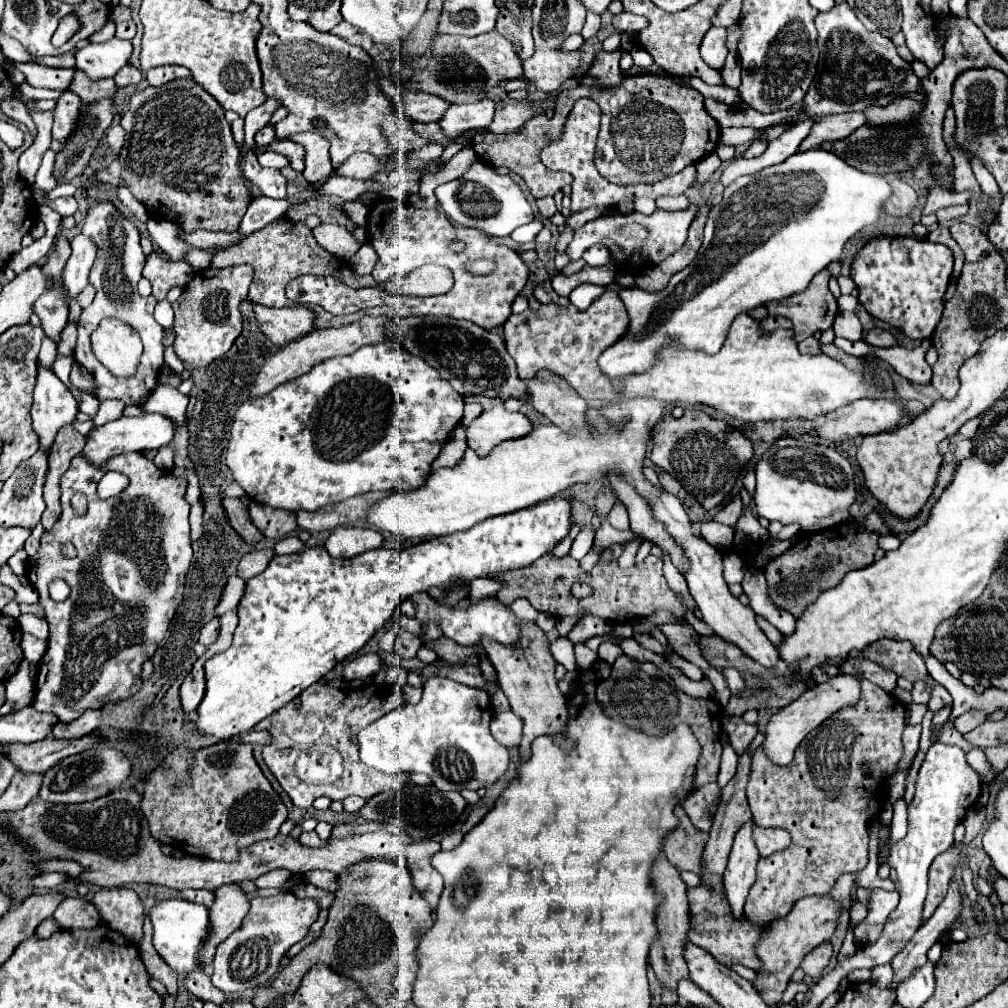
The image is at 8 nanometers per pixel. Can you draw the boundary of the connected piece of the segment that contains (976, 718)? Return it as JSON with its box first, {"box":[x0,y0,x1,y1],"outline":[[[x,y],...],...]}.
{"box":[955,710,989,734],"outline":[[[967,710],[965,714],[957,716],[955,718],[955,728],[961,732],[961,734],[967,734],[971,732],[973,728],[977,728],[979,724],[983,724],[987,720],[989,714],[985,714],[983,710]]]}

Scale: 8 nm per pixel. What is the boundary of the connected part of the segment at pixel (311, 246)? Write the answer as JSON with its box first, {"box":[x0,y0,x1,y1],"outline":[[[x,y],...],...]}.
{"box":[209,216,375,308],"outline":[[[279,216],[265,228],[245,236],[239,244],[227,248],[221,254],[215,254],[209,268],[227,268],[227,266],[239,266],[239,264],[249,264],[255,268],[255,278],[249,288],[249,302],[265,304],[267,308],[293,306],[293,302],[285,296],[285,286],[287,286],[287,282],[291,282],[297,276],[303,276],[303,274],[333,276],[351,288],[365,288],[365,286],[375,284],[375,280],[371,276],[357,276],[349,264],[345,266],[339,258],[335,258],[325,248],[321,248],[313,238],[311,228],[307,228],[301,222],[291,220],[287,216]]]}

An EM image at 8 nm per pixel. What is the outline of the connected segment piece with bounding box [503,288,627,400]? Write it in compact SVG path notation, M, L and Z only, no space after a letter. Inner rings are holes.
M607 288L587 310L577 310L575 306L557 308L555 304L541 304L535 310L525 310L521 314L511 314L503 326L507 352L514 359L519 378L529 378L537 370L547 368L563 376L573 390L577 390L585 400L607 400L613 396L613 384L601 376L597 368L597 356L621 336L627 328L627 310L619 300L617 292Z

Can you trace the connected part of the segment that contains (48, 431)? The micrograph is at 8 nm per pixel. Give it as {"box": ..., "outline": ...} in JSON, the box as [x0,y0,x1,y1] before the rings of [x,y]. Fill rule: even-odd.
{"box":[33,368,79,450],"outline":[[[39,368],[33,396],[33,430],[39,436],[39,448],[49,450],[59,428],[75,422],[79,406],[67,386],[47,368]]]}

